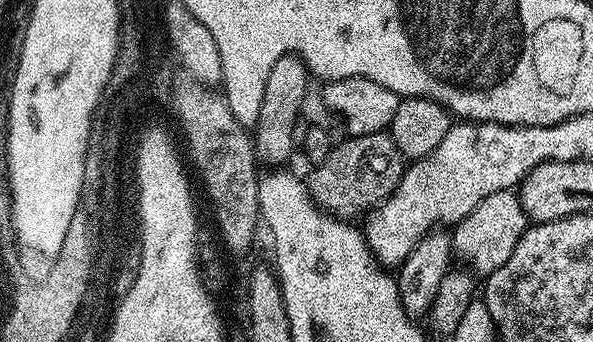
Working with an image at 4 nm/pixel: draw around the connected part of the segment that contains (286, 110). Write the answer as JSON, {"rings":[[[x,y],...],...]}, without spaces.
{"rings":[[[283,55],[270,69],[270,77],[266,77],[264,94],[259,96],[254,128],[254,146],[257,160],[261,164],[284,165],[294,154],[293,132],[297,119],[301,118],[300,106],[308,95],[308,79],[310,72],[299,55]]]}

